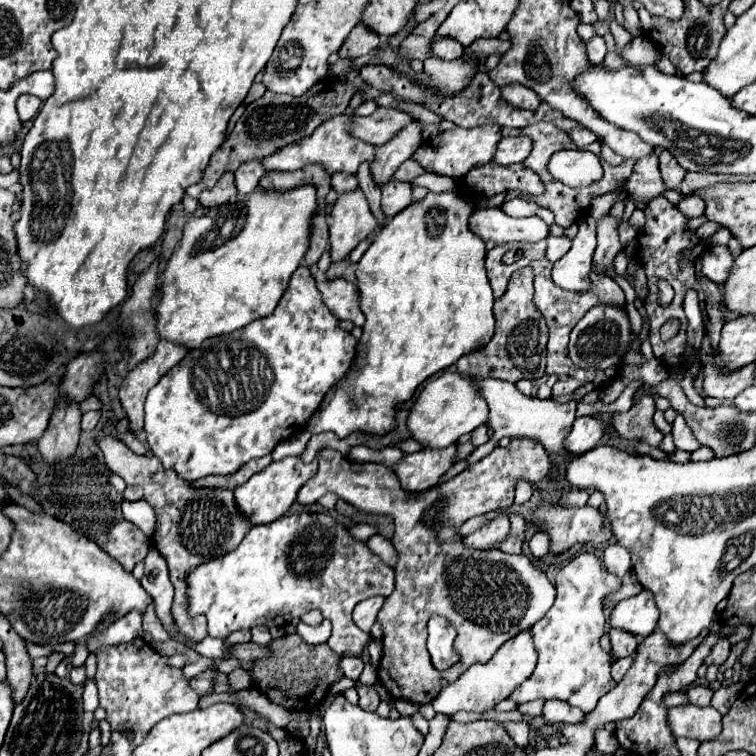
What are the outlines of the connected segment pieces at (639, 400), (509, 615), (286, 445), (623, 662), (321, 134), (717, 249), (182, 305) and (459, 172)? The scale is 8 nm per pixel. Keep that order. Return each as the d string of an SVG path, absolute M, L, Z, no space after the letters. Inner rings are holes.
M644 385L636 389L636 403L628 413L614 413L612 415L612 427L620 437L632 439L632 441L644 441L652 447L660 447L664 433L656 429L652 417L654 417L654 397L650 391L644 391Z
M514 439L514 445L510 447L497 446L490 455L484 459L472 463L468 469L464 469L460 475L452 477L450 481L442 485L434 485L428 491L420 493L410 493L402 489L400 481L396 479L396 473L380 463L354 463L342 453L334 449L324 449L318 465L318 473L310 477L304 487L298 493L298 503L302 505L312 505L318 501L322 495L328 491L336 493L340 499L348 501L354 505L358 511L364 513L376 513L376 515L390 515L394 517L394 549L398 551L398 561L396 561L396 589L392 595L386 597L384 607L380 609L378 623L384 631L382 635L382 659L378 665L378 681L386 687L386 691L394 699L404 699L412 701L418 705L430 703L440 689L444 689L448 683L454 683L470 665L474 663L486 663L492 659L492 655L500 649L502 643L518 635L520 631L532 627L540 615L544 615L556 597L556 589L546 577L544 571L540 571L536 565L518 565L512 555L506 557L506 553L496 551L496 549L472 549L464 545L464 537L458 535L460 525L474 517L482 515L494 509L510 507L514 502L514 490L518 481L530 481L538 483L542 481L552 463L544 447L532 439ZM432 615L442 615L446 617L458 631L456 635L456 651L460 655L460 661L452 665L446 671L434 669L430 661L426 661L426 623Z
M304 429L298 435L294 435L292 439L286 439L282 443L278 443L276 449L272 451L272 459L276 461L276 459L282 459L284 455L300 455L304 451L306 443L308 443L308 435L306 435L306 429Z
M624 657L624 659L618 659L612 663L612 679L614 681L620 681L624 677L624 673L628 671L628 667L632 665L632 657Z
M340 113L328 121L324 121L310 137L298 141L298 143L292 143L292 145L286 145L278 151L274 151L272 155L268 157L262 157L258 159L262 163L262 167L266 171L296 171L308 163L324 163L324 167L328 167L328 171L332 173L338 173L338 171L348 171L348 173L356 173L358 165L362 161L368 161L372 163L374 159L374 147L364 143L362 139L356 139L352 137L350 133L350 123L352 123L352 117L346 115L346 113Z
M715 246L704 255L702 261L702 271L708 279L716 283L724 283L732 271L734 265L734 256L726 246Z
M308 183L288 191L256 189L248 201L226 203L224 207L210 209L204 217L188 221L184 227L184 237L162 273L162 301L156 309L160 337L192 349L200 347L208 337L232 333L254 319L268 317L310 247L312 219L316 213L316 187Z
M480 125L480 127L472 127L472 129L452 127L444 133L440 133L438 137L426 141L412 155L412 159L416 159L426 171L446 175L446 177L464 177L472 167L486 165L494 159L494 153L496 153L500 139L502 139L502 127L500 125Z

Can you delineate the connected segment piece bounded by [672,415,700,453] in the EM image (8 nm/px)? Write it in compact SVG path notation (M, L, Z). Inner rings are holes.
M678 415L678 417L674 419L672 435L674 435L674 443L676 443L678 449L684 449L684 451L690 451L690 453L692 453L692 451L696 451L696 449L700 447L698 439L694 437L692 429L686 425L686 421L684 421L682 415Z

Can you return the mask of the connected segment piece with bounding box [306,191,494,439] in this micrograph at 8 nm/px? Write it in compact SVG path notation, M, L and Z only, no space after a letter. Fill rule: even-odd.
M430 191L424 199L408 205L400 215L394 215L376 235L356 269L360 305L366 315L364 335L360 339L360 349L366 345L366 365L350 373L350 393L344 383L338 385L332 399L308 419L306 429L310 433L334 431L344 439L352 431L382 435L394 429L394 407L398 401L410 399L424 379L456 363L464 353L484 347L494 335L494 291L484 267L486 245L470 231L472 211L472 201L458 191Z

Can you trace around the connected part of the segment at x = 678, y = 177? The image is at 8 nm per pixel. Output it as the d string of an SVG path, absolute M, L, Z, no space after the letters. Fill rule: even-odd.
M668 149L660 153L660 171L662 171L662 179L670 189L678 189L686 175L686 171L680 167L680 163L674 159L674 155Z

